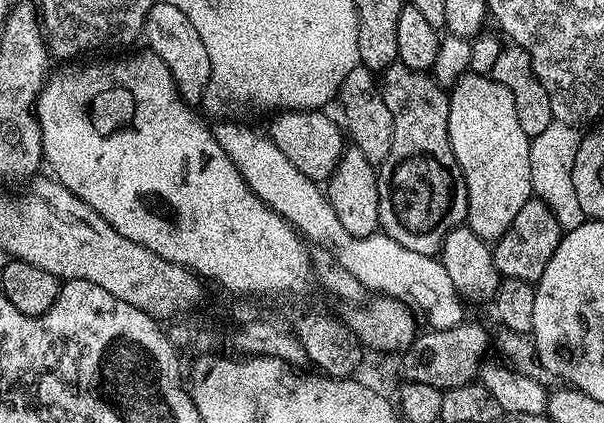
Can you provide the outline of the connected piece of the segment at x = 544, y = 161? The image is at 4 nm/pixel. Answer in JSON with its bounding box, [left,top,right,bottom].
[529,120,585,231]

